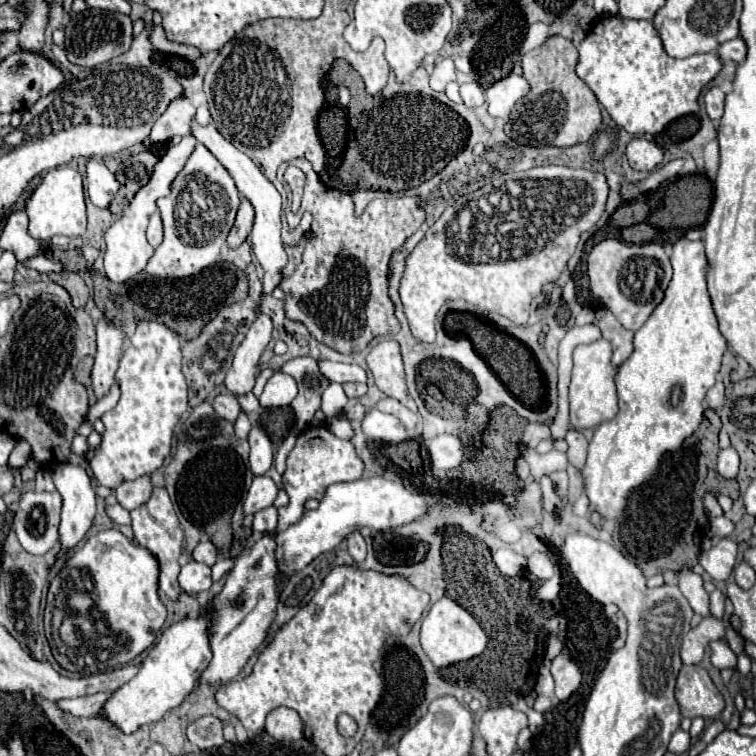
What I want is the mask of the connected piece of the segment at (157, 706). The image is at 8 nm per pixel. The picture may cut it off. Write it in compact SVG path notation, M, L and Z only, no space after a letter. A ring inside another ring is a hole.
M185 617L167 627L159 643L143 661L139 673L107 699L101 715L123 733L135 733L137 729L159 721L169 709L181 705L181 701L195 689L197 675L209 665L211 659L207 627L209 623L205 619L193 617Z

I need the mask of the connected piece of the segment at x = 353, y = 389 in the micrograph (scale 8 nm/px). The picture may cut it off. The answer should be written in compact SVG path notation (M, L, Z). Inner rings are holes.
M345 383L343 389L349 399L359 399L367 393L367 383Z

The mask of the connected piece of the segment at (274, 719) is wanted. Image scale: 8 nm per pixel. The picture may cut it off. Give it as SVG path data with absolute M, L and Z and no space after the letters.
M277 707L273 709L265 719L265 731L273 739L281 741L293 741L303 737L303 723L301 717L289 709L289 707Z

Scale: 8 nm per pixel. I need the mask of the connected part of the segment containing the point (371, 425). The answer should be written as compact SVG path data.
M377 409L367 411L367 415L363 419L363 433L371 441L381 441L381 443L389 443L389 445L407 441L407 433L405 433L405 427L401 425L401 421L393 415L381 413Z

